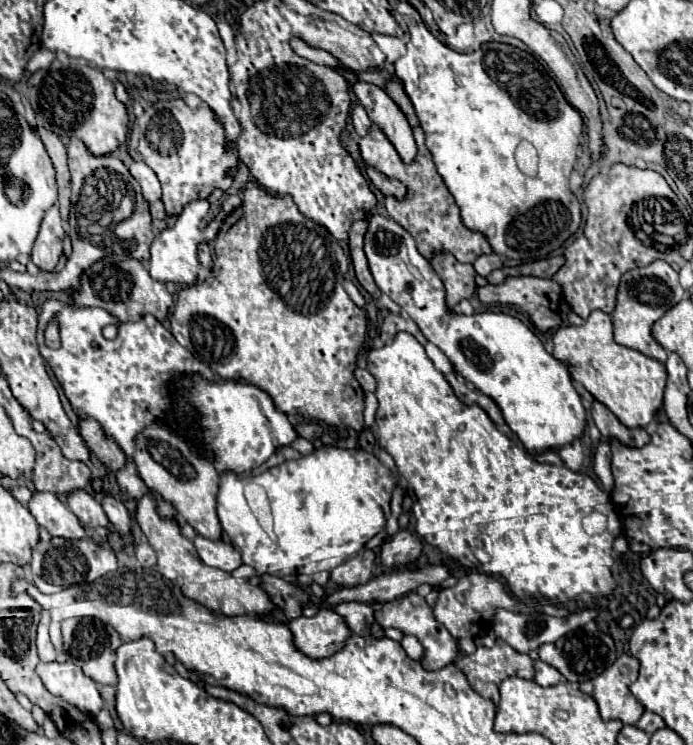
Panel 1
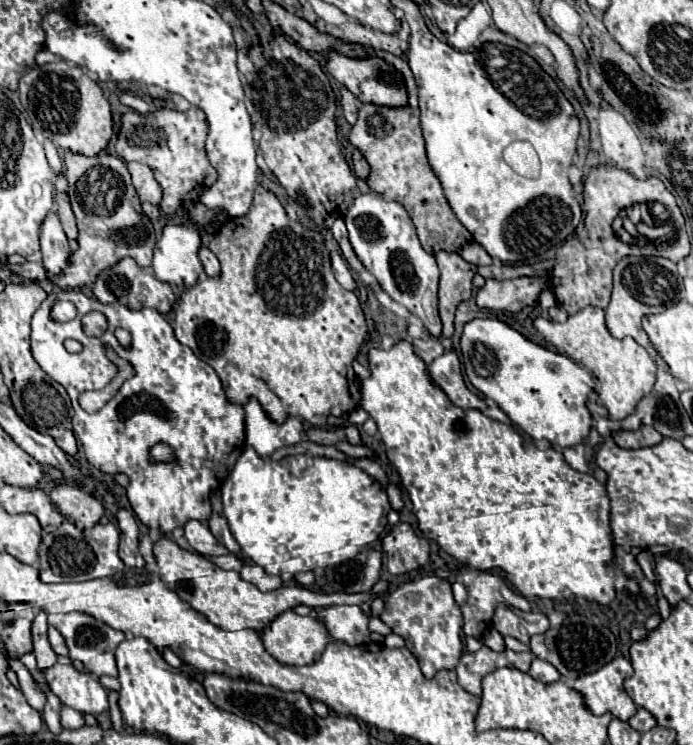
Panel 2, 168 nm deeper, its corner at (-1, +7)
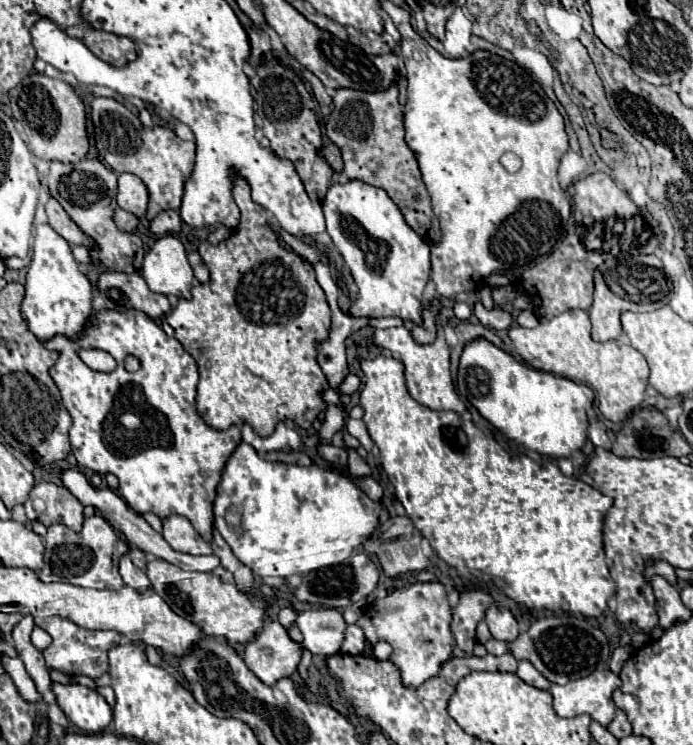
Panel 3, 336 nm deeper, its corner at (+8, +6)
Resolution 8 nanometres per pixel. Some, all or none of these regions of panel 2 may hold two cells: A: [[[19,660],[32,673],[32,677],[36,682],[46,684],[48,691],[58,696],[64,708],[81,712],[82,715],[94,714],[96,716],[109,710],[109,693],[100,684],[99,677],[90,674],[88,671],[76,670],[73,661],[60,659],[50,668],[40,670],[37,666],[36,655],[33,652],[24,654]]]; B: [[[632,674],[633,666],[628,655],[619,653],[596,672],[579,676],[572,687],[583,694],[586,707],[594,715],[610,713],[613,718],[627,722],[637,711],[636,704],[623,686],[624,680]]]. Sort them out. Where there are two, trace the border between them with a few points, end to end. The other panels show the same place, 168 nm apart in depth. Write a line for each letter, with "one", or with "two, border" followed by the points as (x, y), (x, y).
A: one
B: one

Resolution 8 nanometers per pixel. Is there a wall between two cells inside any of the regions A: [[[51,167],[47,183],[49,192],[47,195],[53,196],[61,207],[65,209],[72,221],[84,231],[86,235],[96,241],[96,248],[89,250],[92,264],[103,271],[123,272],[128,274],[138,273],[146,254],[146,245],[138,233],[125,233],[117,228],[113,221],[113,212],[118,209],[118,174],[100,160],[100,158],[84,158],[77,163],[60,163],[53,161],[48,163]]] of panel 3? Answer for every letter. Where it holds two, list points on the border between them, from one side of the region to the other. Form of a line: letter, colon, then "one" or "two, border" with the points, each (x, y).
A: one

